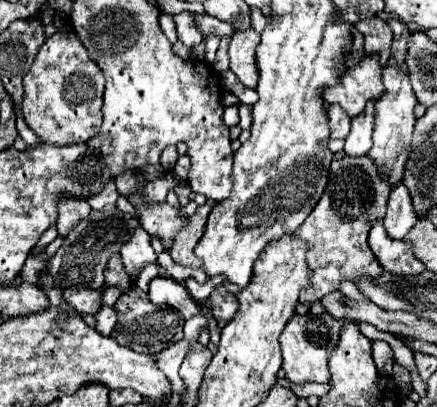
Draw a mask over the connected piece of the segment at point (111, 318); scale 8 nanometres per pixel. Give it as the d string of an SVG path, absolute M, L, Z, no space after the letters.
M101 306L101 310L95 314L95 318L97 318L97 330L101 334L109 336L117 324L117 312L109 306Z

